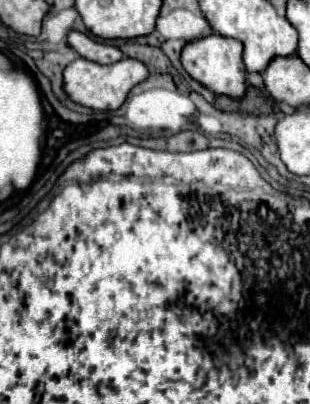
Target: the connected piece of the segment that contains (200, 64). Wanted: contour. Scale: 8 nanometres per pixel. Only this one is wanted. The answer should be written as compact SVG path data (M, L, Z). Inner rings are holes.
M212 33L202 39L186 43L182 49L182 67L190 77L200 81L216 95L228 95L240 99L246 91L246 67L242 63L242 43L236 39Z

